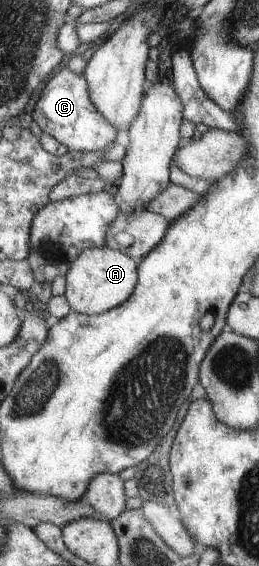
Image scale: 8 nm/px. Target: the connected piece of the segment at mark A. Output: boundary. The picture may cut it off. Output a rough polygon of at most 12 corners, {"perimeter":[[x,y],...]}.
{"perimeter":[[84,250],[65,278],[73,311],[98,315],[136,290],[139,261]]}

